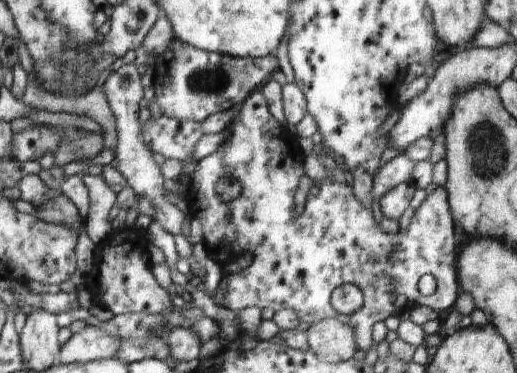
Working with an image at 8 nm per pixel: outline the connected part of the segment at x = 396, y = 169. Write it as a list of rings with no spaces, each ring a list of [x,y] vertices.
[[[400,154],[379,167],[379,172],[375,174],[370,190],[372,194],[372,207],[370,209],[377,224],[380,224],[383,215],[380,207],[381,197],[394,186],[412,180],[411,172],[413,172],[414,166],[415,163],[407,158],[407,155]]]

